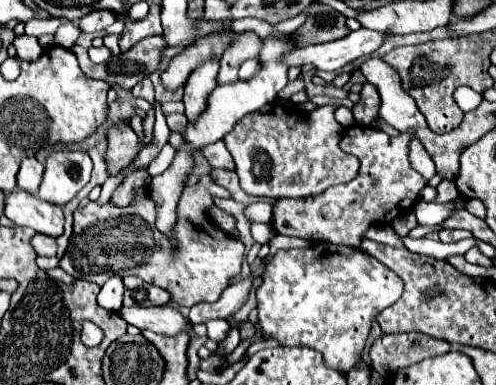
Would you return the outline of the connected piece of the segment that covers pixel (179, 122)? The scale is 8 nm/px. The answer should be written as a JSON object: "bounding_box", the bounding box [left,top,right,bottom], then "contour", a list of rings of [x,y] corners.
{"bounding_box":[167,114,187,134],"contour":[[[169,114],[169,116],[167,116],[167,126],[169,126],[173,132],[185,134],[185,130],[187,130],[187,118],[185,118],[183,114]]]}

